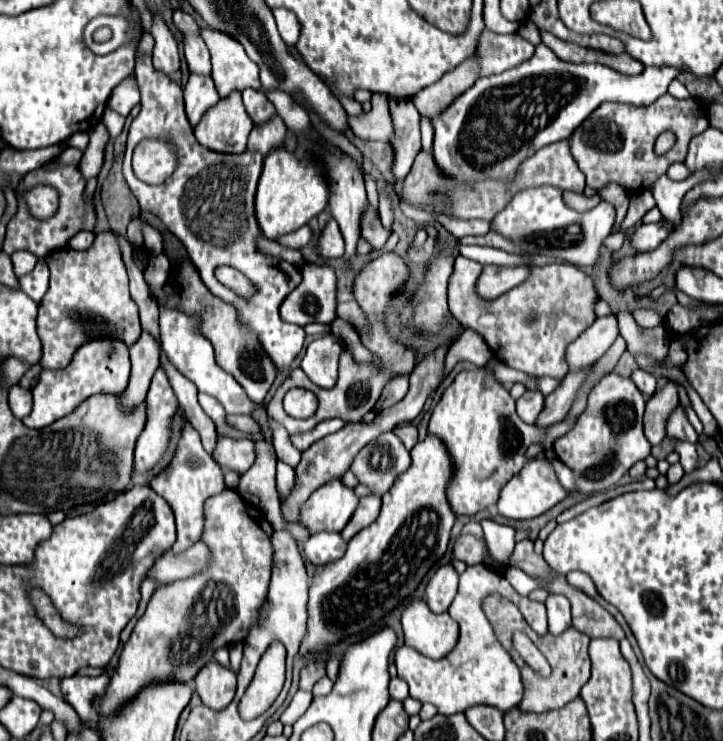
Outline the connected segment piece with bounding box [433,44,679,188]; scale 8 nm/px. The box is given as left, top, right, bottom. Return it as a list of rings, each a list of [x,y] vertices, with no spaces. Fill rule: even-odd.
[[[539,44],[535,54],[519,66],[479,78],[471,90],[461,94],[461,98],[441,114],[441,118],[433,120],[435,164],[443,176],[453,178],[465,188],[485,180],[509,186],[523,160],[547,144],[569,138],[601,102],[649,106],[659,96],[667,94],[667,86],[677,74],[679,70],[673,68],[649,66],[639,76],[623,78],[603,64],[565,62],[545,44]],[[571,78],[575,82],[573,92],[563,92],[563,84],[571,82]]]

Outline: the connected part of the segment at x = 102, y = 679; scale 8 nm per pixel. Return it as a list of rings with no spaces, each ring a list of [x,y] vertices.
[[[106,669],[97,677],[73,674],[69,678],[61,678],[61,694],[63,700],[69,702],[79,718],[93,718],[93,700],[105,692],[105,682],[109,682],[113,669]]]

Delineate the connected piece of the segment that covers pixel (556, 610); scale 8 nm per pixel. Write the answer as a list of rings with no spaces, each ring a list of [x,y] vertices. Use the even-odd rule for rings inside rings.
[[[549,596],[545,600],[547,606],[547,616],[549,616],[549,632],[551,634],[561,634],[571,626],[571,604],[565,596]]]

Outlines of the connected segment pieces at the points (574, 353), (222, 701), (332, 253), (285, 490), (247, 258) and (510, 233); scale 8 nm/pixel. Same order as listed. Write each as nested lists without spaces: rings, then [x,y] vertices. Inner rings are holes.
[[[615,314],[597,318],[575,342],[567,348],[569,370],[577,370],[577,366],[589,366],[597,362],[619,336]]]
[[[209,662],[195,678],[195,690],[201,702],[211,710],[223,710],[235,696],[235,672]]]
[[[331,220],[327,224],[327,228],[323,230],[323,236],[319,238],[319,254],[321,256],[327,256],[327,258],[341,258],[343,252],[345,252],[345,242],[343,242],[343,236],[341,236],[341,230],[337,226],[335,220]]]
[[[277,458],[277,490],[279,490],[281,500],[291,492],[293,480],[295,480],[295,470]]]
[[[137,58],[135,76],[141,92],[141,112],[131,122],[127,150],[123,160],[123,176],[137,196],[143,210],[151,210],[159,220],[185,244],[191,262],[201,274],[203,284],[219,296],[223,302],[237,310],[239,322],[253,332],[267,356],[271,358],[277,372],[291,366],[295,356],[303,348],[305,332],[301,326],[287,324],[279,316],[279,304],[283,298],[301,284],[301,272],[283,258],[269,256],[257,248],[257,240],[263,236],[255,218],[255,192],[263,166],[263,154],[255,150],[245,150],[241,154],[223,154],[201,146],[193,134],[193,126],[185,114],[183,90],[163,74],[153,70],[151,58]],[[153,132],[167,132],[167,138],[177,146],[179,166],[177,170],[159,186],[141,182],[131,168],[133,148],[145,140],[153,138]],[[233,266],[243,272],[253,284],[259,284],[259,292],[251,300],[241,300],[229,288],[225,288],[215,278],[215,268]]]
[[[535,186],[513,194],[511,202],[491,220],[491,230],[511,240],[525,256],[551,256],[575,266],[593,266],[603,240],[611,234],[615,210],[609,202],[599,202],[587,212],[577,212],[563,202],[563,192],[555,186]]]

